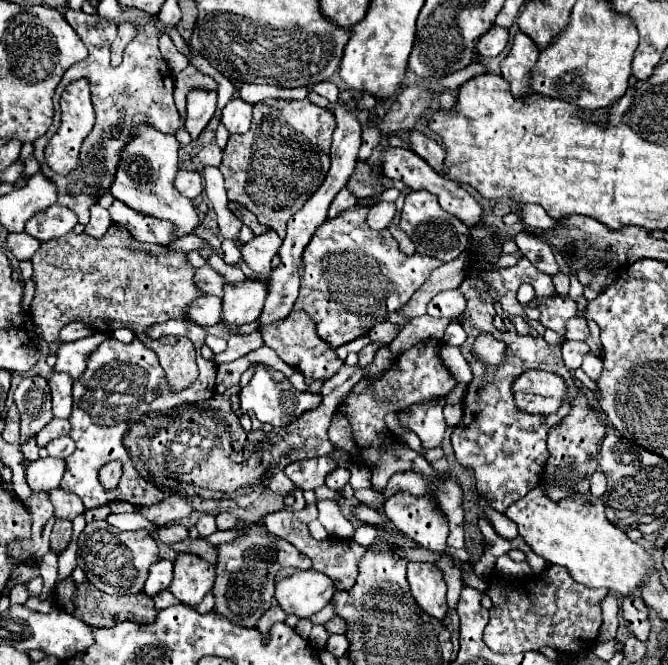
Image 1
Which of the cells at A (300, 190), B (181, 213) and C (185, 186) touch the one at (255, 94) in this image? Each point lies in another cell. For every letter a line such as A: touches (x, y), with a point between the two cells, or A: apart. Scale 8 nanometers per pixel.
A: touches (280, 98)
B: apart
C: apart

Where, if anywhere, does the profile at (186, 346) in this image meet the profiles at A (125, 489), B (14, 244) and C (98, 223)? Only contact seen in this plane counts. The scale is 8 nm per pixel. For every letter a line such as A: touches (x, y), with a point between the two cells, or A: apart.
A: touches (164, 370)
B: touches (36, 250)
C: touches (100, 236)

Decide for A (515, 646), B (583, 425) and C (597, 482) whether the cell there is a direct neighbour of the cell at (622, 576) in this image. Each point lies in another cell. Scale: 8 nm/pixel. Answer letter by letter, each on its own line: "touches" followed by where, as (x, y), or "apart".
A: touches (576, 580)
B: touches (562, 498)
C: touches (594, 496)

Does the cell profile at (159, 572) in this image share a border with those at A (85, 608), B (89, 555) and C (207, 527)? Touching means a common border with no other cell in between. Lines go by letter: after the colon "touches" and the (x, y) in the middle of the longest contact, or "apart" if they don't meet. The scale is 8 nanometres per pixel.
A: touches (147, 594)
B: touches (148, 574)
C: apart

